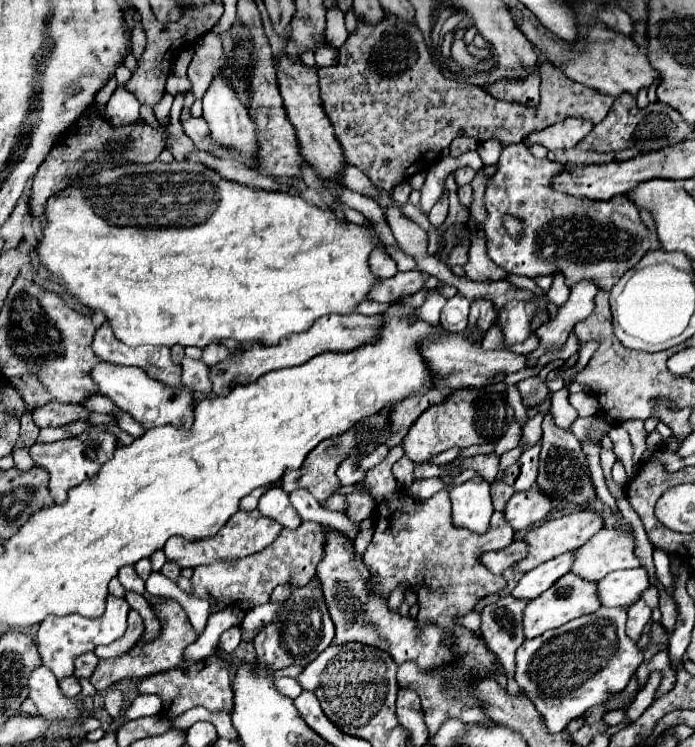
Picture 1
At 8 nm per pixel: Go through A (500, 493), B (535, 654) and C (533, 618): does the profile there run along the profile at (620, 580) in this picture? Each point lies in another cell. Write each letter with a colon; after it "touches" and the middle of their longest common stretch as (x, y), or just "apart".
A: apart
B: touches (613, 606)
C: touches (598, 593)

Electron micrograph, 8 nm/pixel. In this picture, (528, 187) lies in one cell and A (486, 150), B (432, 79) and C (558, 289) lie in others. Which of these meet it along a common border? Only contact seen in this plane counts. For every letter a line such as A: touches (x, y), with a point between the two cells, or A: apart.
A: touches (500, 154)
B: touches (513, 143)
C: touches (563, 275)

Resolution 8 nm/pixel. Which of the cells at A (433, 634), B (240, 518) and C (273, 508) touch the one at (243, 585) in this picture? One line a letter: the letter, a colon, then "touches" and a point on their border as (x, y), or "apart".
A: touches (323, 553)
B: touches (242, 557)
C: touches (292, 528)

